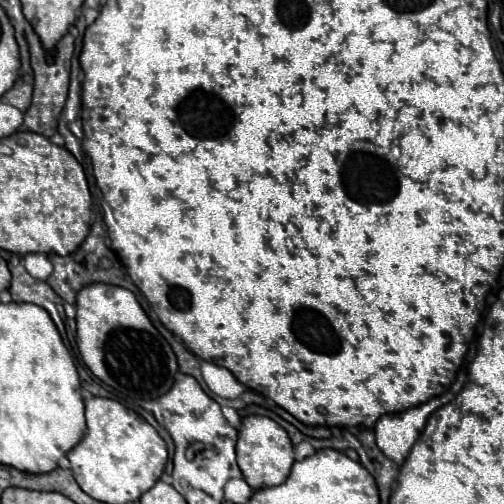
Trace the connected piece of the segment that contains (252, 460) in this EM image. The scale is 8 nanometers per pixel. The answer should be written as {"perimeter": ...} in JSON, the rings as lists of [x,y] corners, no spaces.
{"perimeter":[[[248,415],[242,419],[242,425],[238,429],[236,459],[244,475],[244,481],[248,481],[252,489],[264,489],[280,485],[280,481],[288,477],[294,463],[294,447],[290,443],[288,433],[276,421],[262,415]]]}

